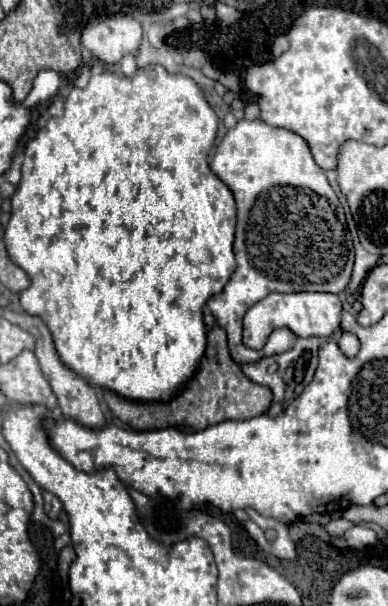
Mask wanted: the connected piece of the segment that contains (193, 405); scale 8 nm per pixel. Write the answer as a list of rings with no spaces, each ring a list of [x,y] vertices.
[[[212,328],[208,334],[208,346],[202,358],[200,372],[188,382],[188,386],[170,402],[152,402],[136,404],[124,398],[118,398],[114,392],[104,392],[108,408],[116,418],[134,426],[134,430],[160,430],[160,428],[182,428],[182,430],[200,430],[224,420],[246,420],[260,414],[266,414],[272,404],[272,390],[248,380],[238,362],[232,360],[226,344],[226,332],[222,328]]]

